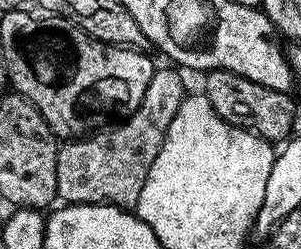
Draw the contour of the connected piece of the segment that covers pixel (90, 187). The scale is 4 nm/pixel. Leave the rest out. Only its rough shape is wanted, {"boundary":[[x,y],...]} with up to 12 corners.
{"boundary":[[154,69],[143,104],[58,145],[62,203],[136,207],[186,98]]}

